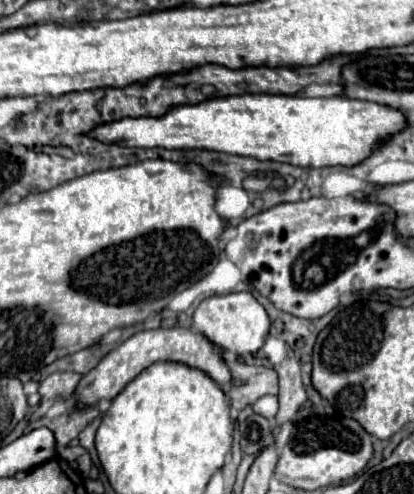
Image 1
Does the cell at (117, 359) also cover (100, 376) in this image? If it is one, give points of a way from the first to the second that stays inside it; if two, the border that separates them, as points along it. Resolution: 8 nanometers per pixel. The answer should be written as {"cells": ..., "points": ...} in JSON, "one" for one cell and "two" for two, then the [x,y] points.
{"cells":"one","points":[[108,363]]}

